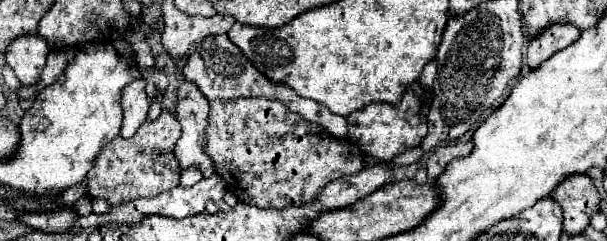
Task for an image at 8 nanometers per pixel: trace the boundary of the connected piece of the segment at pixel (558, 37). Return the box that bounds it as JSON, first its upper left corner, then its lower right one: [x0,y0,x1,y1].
[526,22,580,68]

